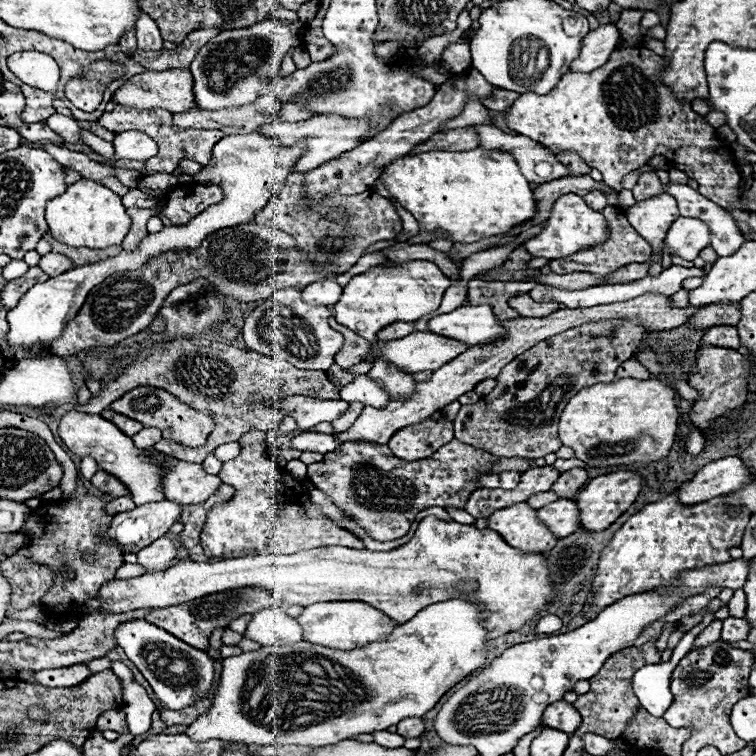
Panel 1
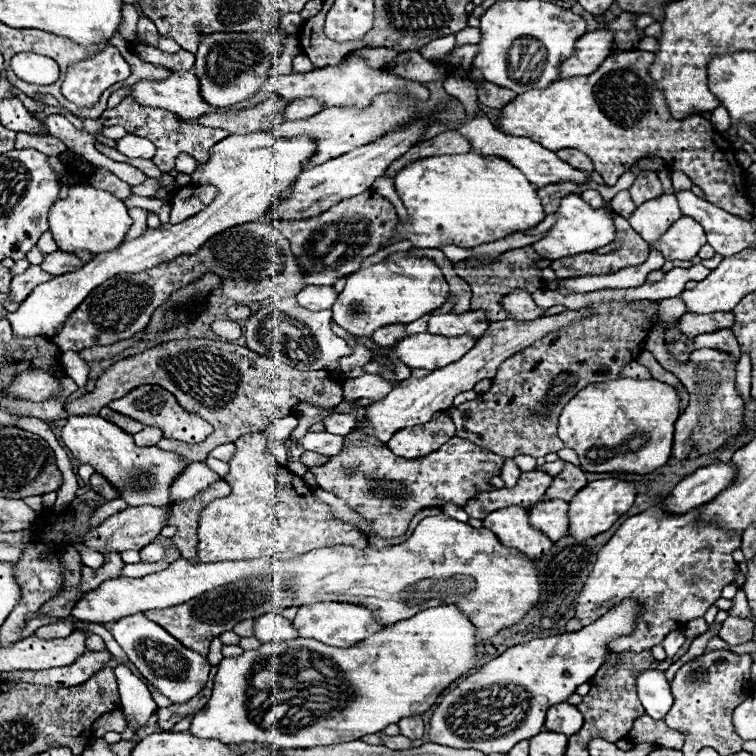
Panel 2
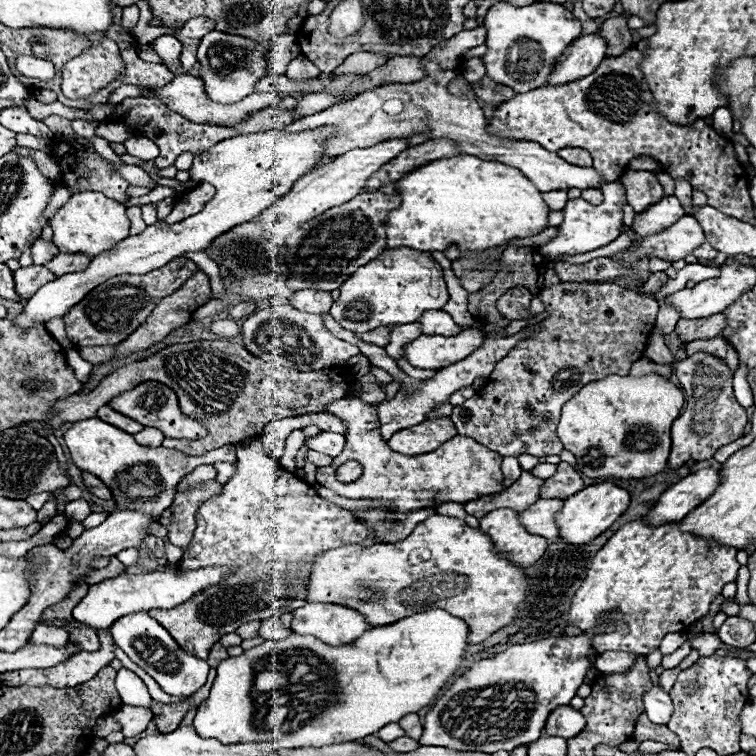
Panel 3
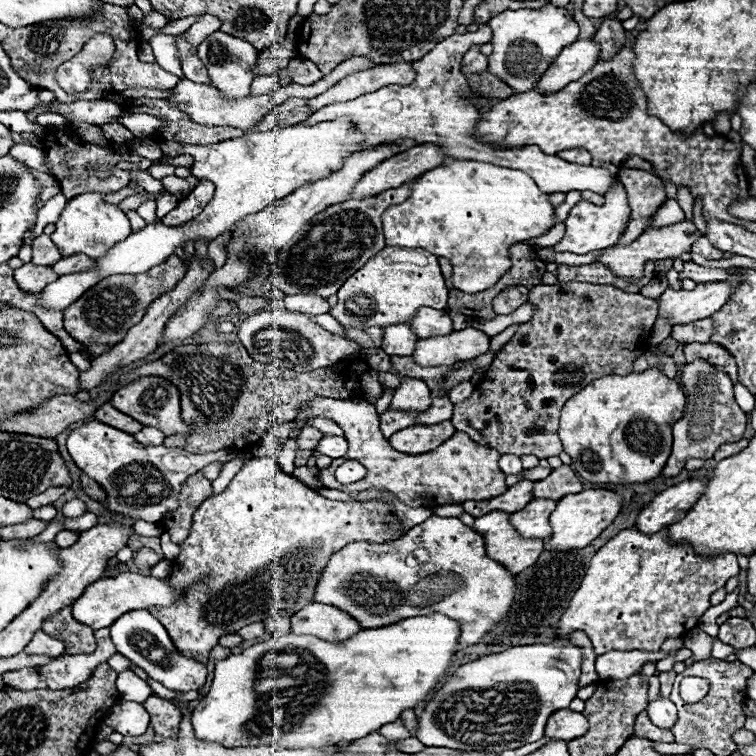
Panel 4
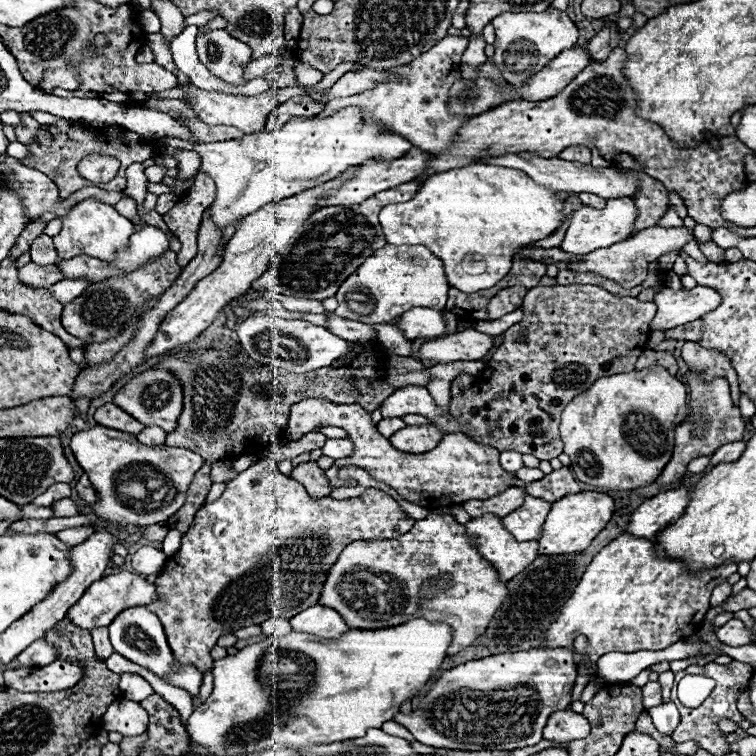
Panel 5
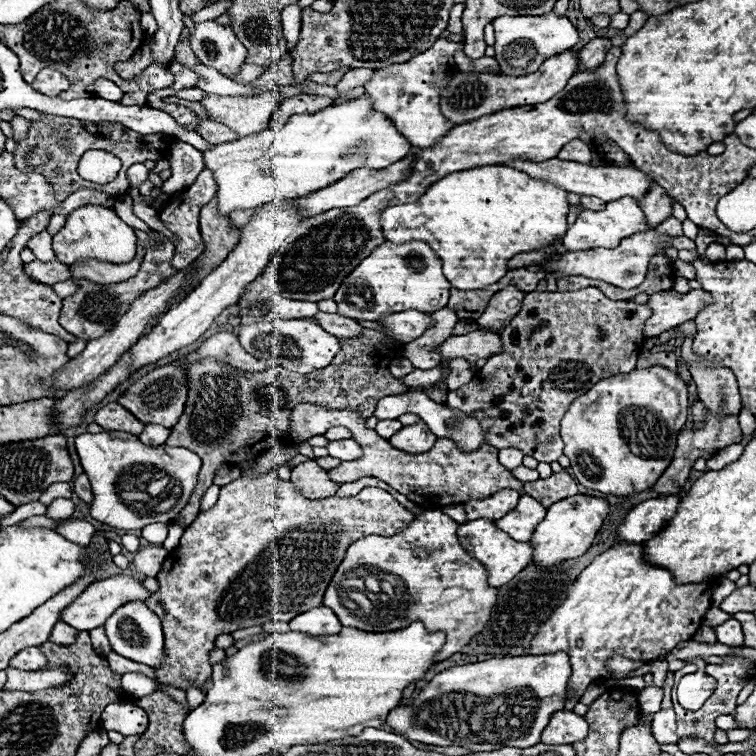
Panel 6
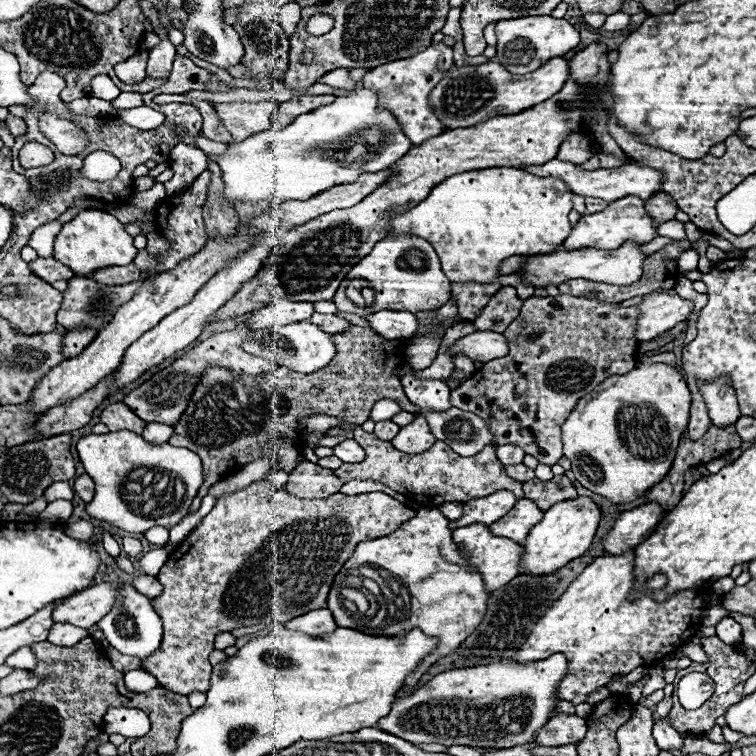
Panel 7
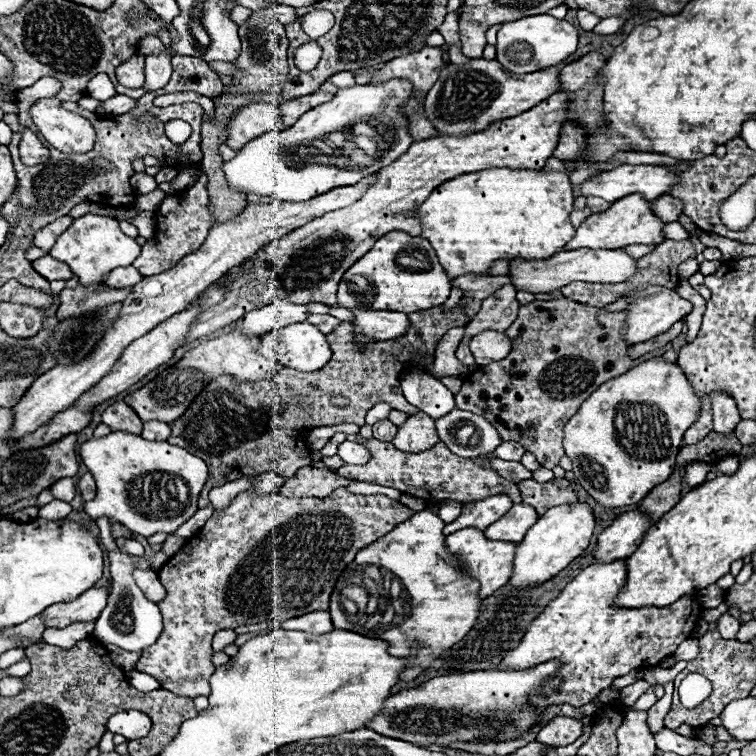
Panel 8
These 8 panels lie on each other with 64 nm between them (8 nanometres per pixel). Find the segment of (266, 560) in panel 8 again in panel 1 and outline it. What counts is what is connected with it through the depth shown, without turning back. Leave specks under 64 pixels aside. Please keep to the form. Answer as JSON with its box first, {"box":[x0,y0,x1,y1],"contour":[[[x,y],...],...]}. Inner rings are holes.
{"box":[146,432,364,650],"contour":[[[262,432],[244,434],[240,438],[240,446],[242,446],[240,456],[236,456],[230,462],[224,462],[222,470],[218,472],[224,484],[232,484],[236,488],[236,494],[230,502],[216,504],[208,511],[206,524],[200,534],[206,556],[236,558],[236,556],[242,556],[242,552],[246,550],[254,550],[256,554],[296,554],[300,550],[310,550],[318,546],[336,546],[336,544],[342,544],[348,548],[364,548],[360,538],[336,526],[334,522],[328,522],[328,518],[324,518],[320,510],[312,506],[308,498],[308,490],[302,488],[300,480],[296,480],[290,474],[280,474],[272,458],[266,454],[266,442],[264,442]],[[234,590],[232,594],[212,594],[208,598],[200,598],[196,602],[188,602],[188,604],[178,604],[172,608],[162,608],[162,610],[152,610],[152,614],[148,614],[146,622],[170,632],[172,636],[180,638],[182,642],[200,648],[200,650],[208,650],[208,638],[212,634],[212,630],[220,628],[220,626],[228,626],[228,622],[232,618],[238,618],[242,614],[254,614],[256,610],[274,606],[274,598],[264,592],[264,590]]]}

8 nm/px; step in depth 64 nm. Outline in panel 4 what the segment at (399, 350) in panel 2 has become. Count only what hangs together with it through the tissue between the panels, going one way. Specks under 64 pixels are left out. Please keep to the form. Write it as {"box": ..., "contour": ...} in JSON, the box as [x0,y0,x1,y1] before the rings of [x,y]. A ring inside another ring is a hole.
{"box":[412,328,490,366],"contour":[[[464,328],[448,336],[432,336],[416,342],[412,358],[420,366],[452,366],[488,350],[490,336],[476,328]]]}

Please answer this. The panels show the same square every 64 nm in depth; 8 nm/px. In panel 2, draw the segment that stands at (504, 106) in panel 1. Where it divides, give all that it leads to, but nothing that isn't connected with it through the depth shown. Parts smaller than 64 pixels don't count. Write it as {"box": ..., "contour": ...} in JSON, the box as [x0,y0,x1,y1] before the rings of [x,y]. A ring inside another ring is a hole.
{"box":[478,82,518,108],"contour":[[[484,82],[484,88],[478,88],[478,100],[480,104],[488,106],[488,108],[498,108],[508,104],[510,100],[514,100],[518,94],[512,92],[512,90],[506,90],[506,88],[498,88],[490,82]]]}

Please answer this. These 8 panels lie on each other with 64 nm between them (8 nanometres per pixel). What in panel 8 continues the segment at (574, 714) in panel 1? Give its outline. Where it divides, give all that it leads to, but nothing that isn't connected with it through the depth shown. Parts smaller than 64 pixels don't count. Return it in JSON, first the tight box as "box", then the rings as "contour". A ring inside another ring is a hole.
{"box":[536,716,584,748],"contour":[[[556,716],[546,726],[540,728],[536,740],[542,742],[544,746],[556,748],[556,746],[568,746],[568,744],[572,744],[582,734],[584,734],[582,720],[566,718],[566,716]]]}

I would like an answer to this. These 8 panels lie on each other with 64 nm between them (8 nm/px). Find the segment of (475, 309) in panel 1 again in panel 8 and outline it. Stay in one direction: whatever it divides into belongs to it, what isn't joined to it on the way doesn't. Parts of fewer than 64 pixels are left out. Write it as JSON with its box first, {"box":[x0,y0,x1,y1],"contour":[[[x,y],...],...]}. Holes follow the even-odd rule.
{"box":[356,310,410,340],"contour":[[[356,310],[356,332],[362,332],[370,340],[390,340],[400,338],[410,330],[408,314],[404,312],[370,312],[370,310]]]}

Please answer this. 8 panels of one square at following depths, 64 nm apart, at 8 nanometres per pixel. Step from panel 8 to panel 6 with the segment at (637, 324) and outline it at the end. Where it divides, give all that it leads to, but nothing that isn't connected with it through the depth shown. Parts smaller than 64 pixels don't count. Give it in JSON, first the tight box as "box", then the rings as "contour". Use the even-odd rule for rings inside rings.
{"box":[646,290,712,338],"contour":[[[664,290],[650,296],[648,306],[652,306],[654,314],[646,322],[646,338],[660,336],[666,330],[680,326],[680,322],[694,320],[700,310],[712,304],[712,294],[706,290],[690,290],[688,294],[680,294],[676,290]]]}

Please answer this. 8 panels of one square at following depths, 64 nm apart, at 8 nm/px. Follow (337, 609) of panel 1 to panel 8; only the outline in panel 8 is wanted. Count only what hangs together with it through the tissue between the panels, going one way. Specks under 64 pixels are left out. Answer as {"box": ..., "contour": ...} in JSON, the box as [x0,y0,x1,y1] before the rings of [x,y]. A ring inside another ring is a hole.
{"box":[282,610,334,634],"contour":[[[316,610],[316,612],[308,612],[304,616],[298,616],[298,618],[290,618],[290,620],[282,622],[282,628],[302,630],[308,634],[326,634],[326,632],[334,630],[330,612],[326,612],[326,610]]]}

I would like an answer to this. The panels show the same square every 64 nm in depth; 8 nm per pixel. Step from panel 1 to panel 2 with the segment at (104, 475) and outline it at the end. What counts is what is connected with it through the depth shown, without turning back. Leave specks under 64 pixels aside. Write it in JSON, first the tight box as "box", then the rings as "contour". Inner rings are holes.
{"box":[90,472,118,500],"contour":[[[98,472],[92,474],[92,478],[90,478],[90,486],[92,486],[94,492],[98,492],[100,496],[104,496],[106,500],[108,500],[108,498],[118,498],[118,490],[116,490],[116,488],[114,488],[102,474],[98,474]]]}

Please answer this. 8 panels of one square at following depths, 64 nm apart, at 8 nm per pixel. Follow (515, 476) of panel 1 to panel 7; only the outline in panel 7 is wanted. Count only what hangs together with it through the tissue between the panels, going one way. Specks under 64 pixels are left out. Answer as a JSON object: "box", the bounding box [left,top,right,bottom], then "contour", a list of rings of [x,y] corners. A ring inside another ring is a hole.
{"box":[496,446,524,464],"contour":[[[498,446],[496,454],[502,464],[522,464],[524,458],[524,450],[520,450],[518,446]]]}

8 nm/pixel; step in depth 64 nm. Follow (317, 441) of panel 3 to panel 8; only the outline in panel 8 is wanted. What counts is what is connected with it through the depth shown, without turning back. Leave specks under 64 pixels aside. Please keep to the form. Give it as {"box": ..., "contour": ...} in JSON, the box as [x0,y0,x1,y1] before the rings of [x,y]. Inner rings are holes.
{"box":[338,442,368,464],"contour":[[[342,442],[338,446],[338,456],[346,462],[346,464],[364,464],[368,462],[368,450],[364,450],[364,446],[360,446],[358,442]]]}

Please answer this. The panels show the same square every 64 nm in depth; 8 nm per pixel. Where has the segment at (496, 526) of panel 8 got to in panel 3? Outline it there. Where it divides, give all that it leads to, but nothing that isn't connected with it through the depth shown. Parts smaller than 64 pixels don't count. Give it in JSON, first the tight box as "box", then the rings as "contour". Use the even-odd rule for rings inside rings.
{"box":[520,498,562,542],"contour":[[[540,498],[528,510],[520,512],[520,522],[532,534],[540,534],[548,538],[548,542],[556,542],[560,538],[560,528],[556,524],[556,514],[562,510],[562,500],[544,500]]]}

